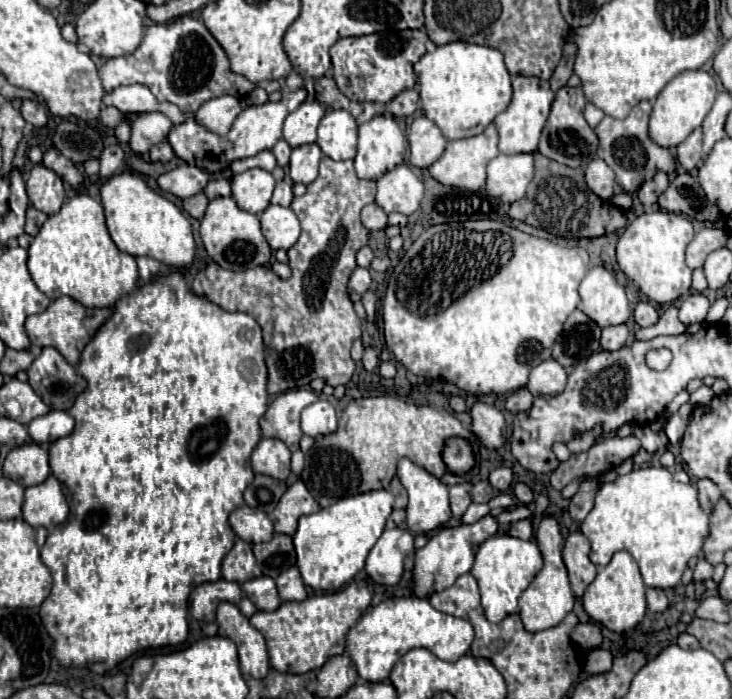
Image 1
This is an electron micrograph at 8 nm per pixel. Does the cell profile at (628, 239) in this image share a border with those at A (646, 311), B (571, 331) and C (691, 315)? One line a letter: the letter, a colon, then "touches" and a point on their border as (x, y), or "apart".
A: touches (651, 302)
B: apart
C: touches (684, 297)

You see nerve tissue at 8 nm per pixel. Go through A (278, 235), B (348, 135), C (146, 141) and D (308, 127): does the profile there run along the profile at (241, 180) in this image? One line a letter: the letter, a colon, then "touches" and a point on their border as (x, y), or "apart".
A: touches (264, 209)
B: apart
C: apart
D: apart

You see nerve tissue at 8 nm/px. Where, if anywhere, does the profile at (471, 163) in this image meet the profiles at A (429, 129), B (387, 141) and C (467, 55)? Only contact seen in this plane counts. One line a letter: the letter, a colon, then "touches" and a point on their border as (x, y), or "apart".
A: touches (439, 156)
B: apart
C: touches (472, 135)

